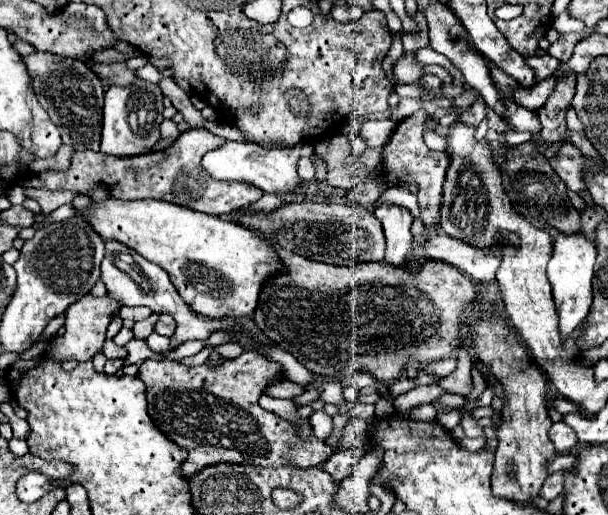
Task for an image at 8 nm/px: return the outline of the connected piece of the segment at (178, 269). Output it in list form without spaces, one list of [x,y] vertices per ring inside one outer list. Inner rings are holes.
[[[107,198],[105,202],[91,202],[91,212],[85,218],[103,240],[119,240],[161,266],[179,296],[201,316],[251,316],[263,280],[281,270],[277,254],[245,226],[165,200]]]

